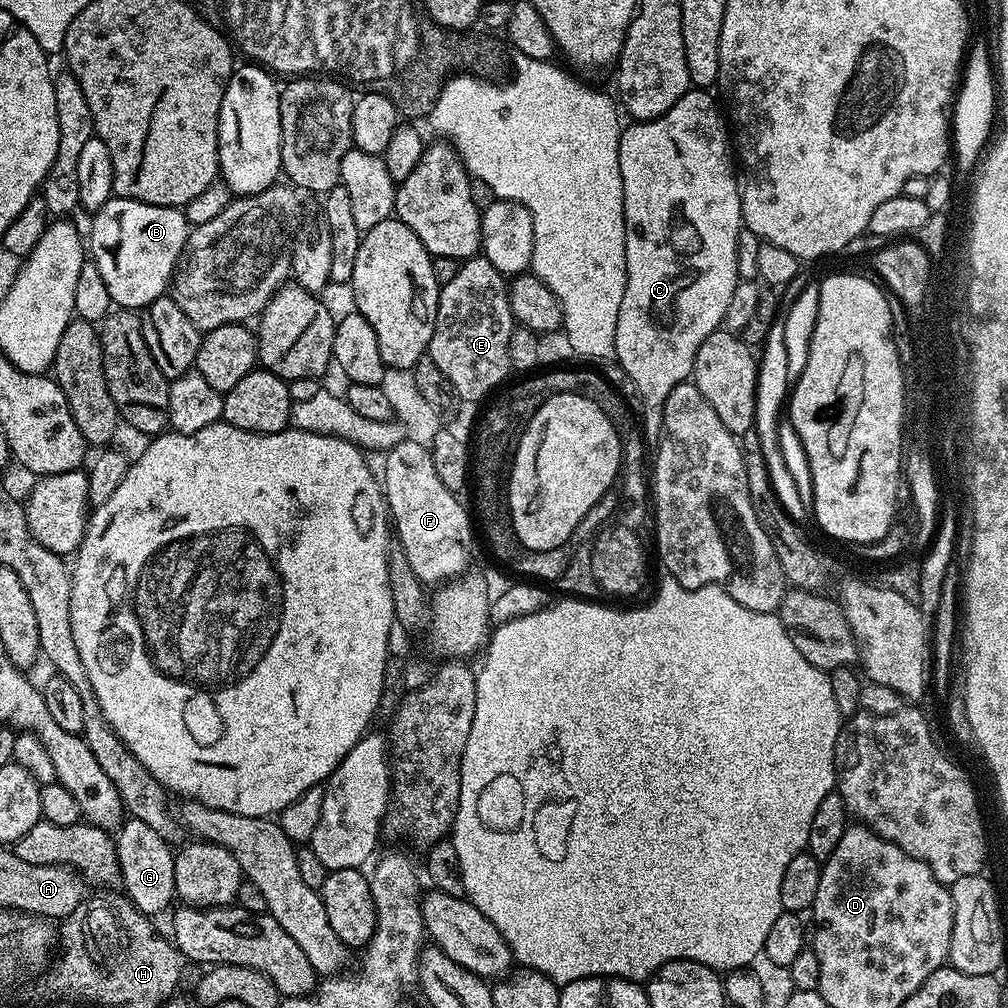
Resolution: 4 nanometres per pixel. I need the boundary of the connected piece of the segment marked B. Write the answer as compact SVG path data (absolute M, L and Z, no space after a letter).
M107 200L91 217L92 244L90 240L90 260L98 266L102 279L106 281L106 290L110 290L113 305L124 310L143 310L150 302L169 291L172 277L184 255L184 246L188 243L190 225L179 208L154 206L137 200Z

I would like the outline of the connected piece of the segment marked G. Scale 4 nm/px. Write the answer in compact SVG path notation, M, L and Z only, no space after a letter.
M131 818L121 823L114 839L123 895L131 900L143 916L156 918L159 912L167 913L173 907L172 900L177 899L173 845L164 840L162 834L157 834L150 826L146 826L146 822L138 822Z

